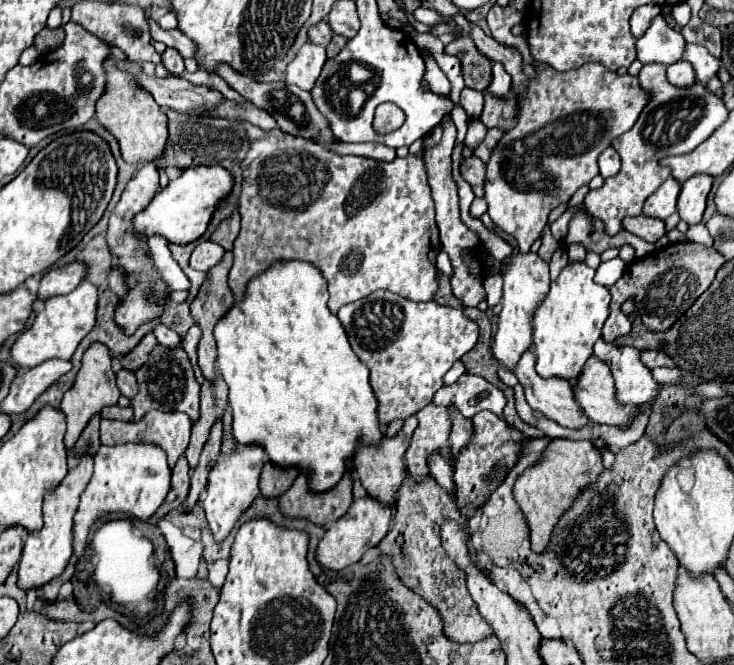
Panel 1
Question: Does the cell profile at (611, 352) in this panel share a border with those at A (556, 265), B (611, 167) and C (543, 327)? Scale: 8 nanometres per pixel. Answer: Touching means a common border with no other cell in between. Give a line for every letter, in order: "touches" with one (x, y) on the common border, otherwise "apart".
A: apart
B: apart
C: touches (594, 343)

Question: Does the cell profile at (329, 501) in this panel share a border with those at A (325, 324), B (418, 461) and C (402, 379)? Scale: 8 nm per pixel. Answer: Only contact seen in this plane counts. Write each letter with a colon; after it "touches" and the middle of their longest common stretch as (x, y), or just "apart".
A: touches (323, 490)
B: apart
C: apart

